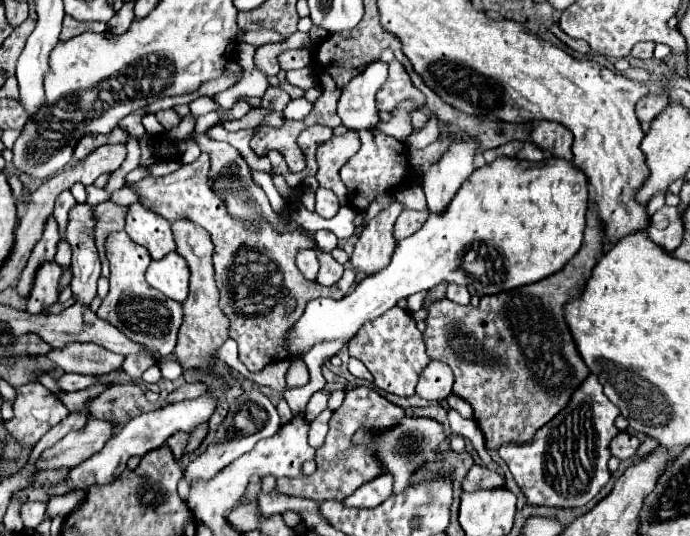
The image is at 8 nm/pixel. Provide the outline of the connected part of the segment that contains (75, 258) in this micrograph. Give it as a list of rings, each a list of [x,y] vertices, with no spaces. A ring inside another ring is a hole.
[[[74,205],[70,209],[64,239],[72,245],[72,297],[76,303],[90,305],[96,297],[96,281],[100,277],[100,259],[92,235],[92,207]]]

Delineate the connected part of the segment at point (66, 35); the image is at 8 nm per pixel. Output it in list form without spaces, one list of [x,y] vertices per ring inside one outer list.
[[[70,15],[64,17],[64,25],[62,25],[62,33],[60,33],[60,39],[62,41],[68,41],[80,33],[86,33],[86,31],[92,31],[92,29],[106,29],[106,23],[84,23],[84,21],[76,21],[72,19]]]

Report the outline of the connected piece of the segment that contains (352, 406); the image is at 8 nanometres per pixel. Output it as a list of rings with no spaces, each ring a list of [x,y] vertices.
[[[356,387],[346,391],[346,399],[338,411],[332,413],[330,419],[330,431],[326,435],[324,445],[316,450],[315,462],[316,471],[312,477],[294,477],[294,479],[276,479],[276,491],[284,495],[294,495],[294,497],[312,499],[316,503],[322,499],[334,499],[342,501],[348,497],[354,489],[358,489],[362,483],[378,477],[382,473],[378,461],[364,451],[362,447],[354,447],[350,443],[352,433],[358,427],[368,427],[368,429],[386,429],[390,425],[396,425],[404,417],[404,409],[390,403],[384,399],[380,393],[368,387]]]

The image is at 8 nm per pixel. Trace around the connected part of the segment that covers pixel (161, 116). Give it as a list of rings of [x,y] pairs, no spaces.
[[[174,109],[158,111],[158,113],[156,113],[156,117],[158,117],[158,121],[164,125],[164,129],[172,129],[172,127],[176,127],[176,125],[180,123],[180,117],[176,115],[176,111],[174,111]]]

